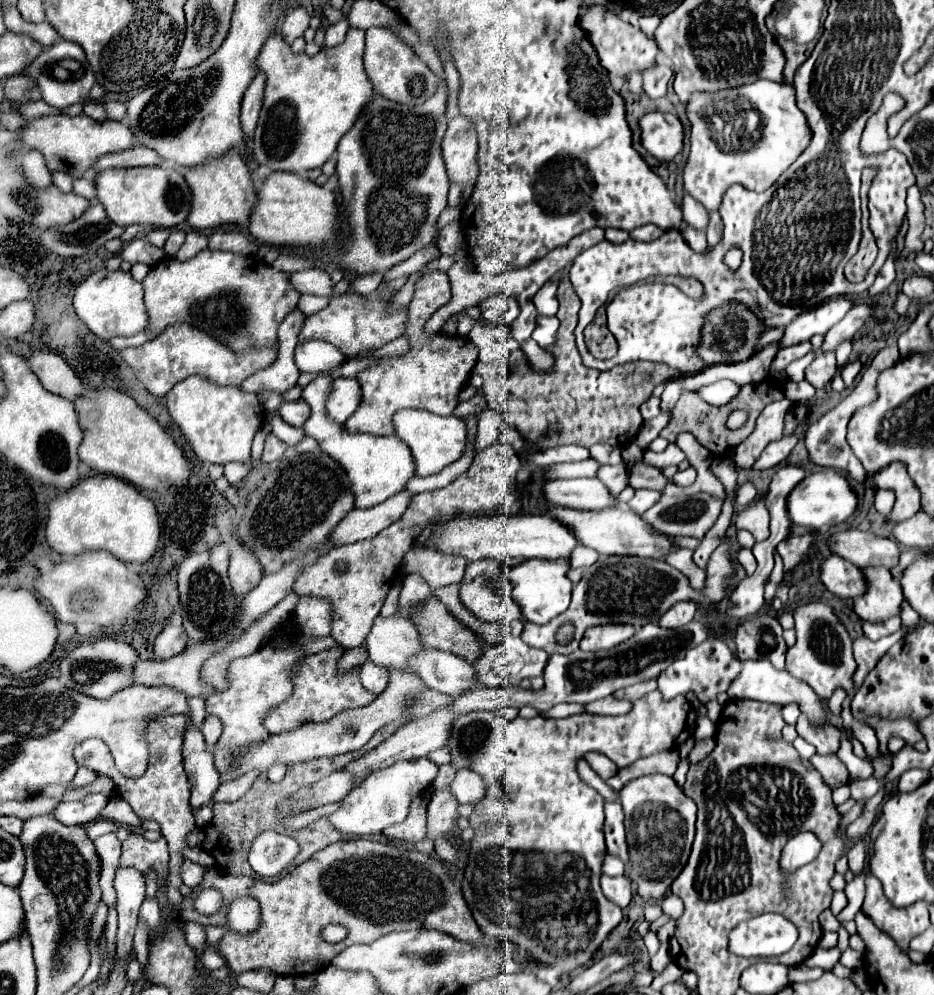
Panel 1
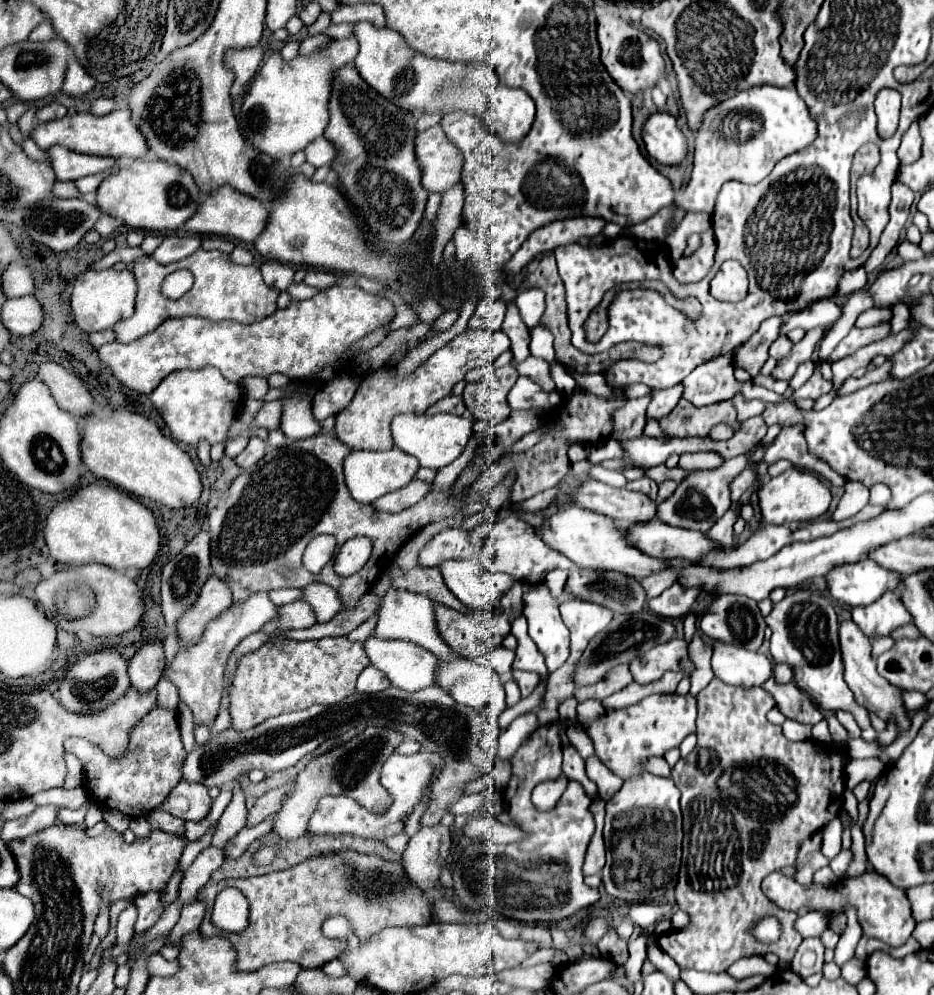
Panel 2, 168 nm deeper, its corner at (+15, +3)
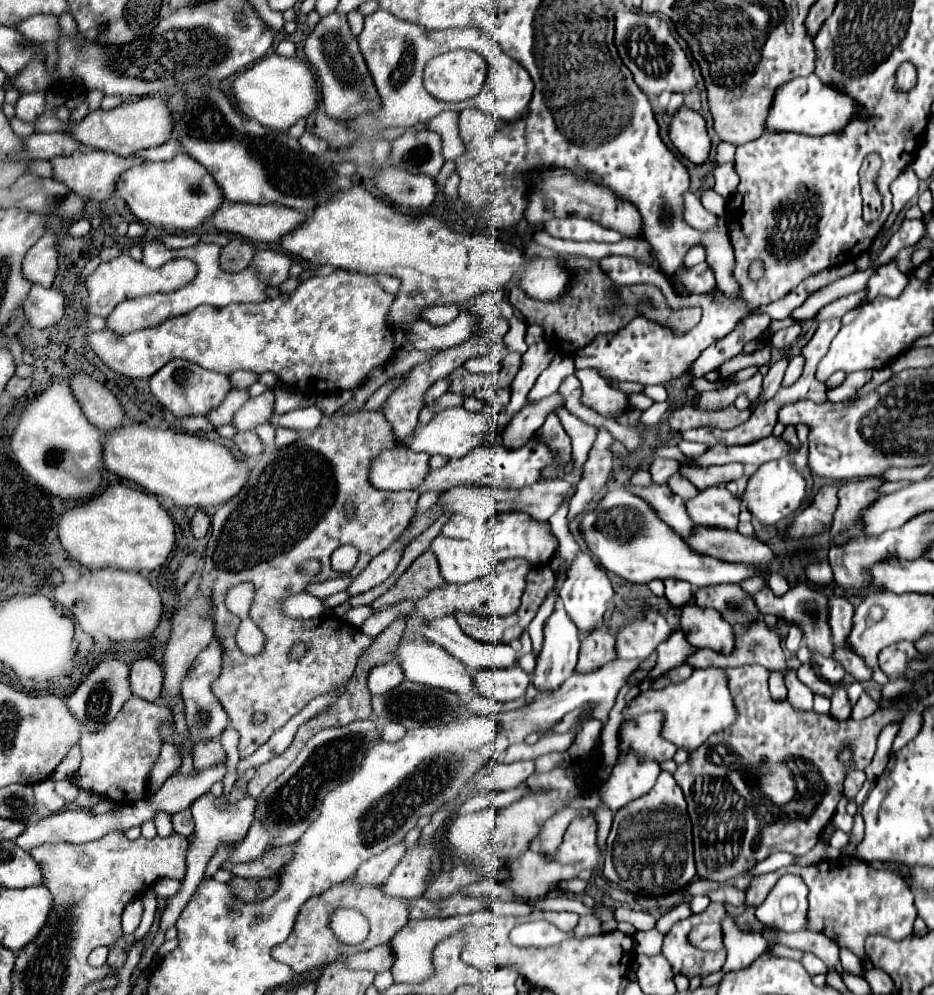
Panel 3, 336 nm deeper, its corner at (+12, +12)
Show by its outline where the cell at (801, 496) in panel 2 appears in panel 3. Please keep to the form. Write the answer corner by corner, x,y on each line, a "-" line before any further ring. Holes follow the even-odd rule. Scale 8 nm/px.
780,458
780,460
768,462
768,464
762,464
754,472
754,476
750,476
742,498
746,498
748,510
762,524
776,524
800,508
800,504
804,500
804,492
806,492
806,480
800,476
800,472
786,458

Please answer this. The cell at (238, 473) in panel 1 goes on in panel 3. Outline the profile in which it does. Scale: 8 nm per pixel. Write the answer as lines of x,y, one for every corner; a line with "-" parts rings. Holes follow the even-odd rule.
268,390
258,398
250,398
236,414
234,414
234,428
238,432
254,430
258,424
268,422
270,416
274,414
274,392

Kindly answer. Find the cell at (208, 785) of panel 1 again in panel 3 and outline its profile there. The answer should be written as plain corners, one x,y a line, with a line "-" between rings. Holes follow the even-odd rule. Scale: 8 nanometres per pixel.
208,792
208,794
200,796
198,800
194,800
192,806
190,806
190,810
192,810
192,816
194,816
194,822
196,822
196,832
194,832
194,842
188,846
188,856
186,856
188,872
186,872
186,878
184,878
184,882
182,882
180,892
170,900
168,908
164,910
162,918
160,918
160,930
158,930
156,938
152,940
152,944
144,950
144,954
142,954
136,970
146,970
148,964
152,962
154,954
158,952
158,948
164,944
164,932
166,932
166,928
170,928
170,926
176,924
182,908
190,902
190,898
192,898
194,892
198,890
200,880
204,878
206,864
208,864
208,860
214,856
216,848
218,848
220,844
224,844
224,842
240,842
240,840
246,836
246,830
250,828
250,824
252,824
252,820
254,820
256,802
254,802
254,798
246,796
244,800
240,800
240,802
236,802
236,804
222,804
218,798
212,796
212,792

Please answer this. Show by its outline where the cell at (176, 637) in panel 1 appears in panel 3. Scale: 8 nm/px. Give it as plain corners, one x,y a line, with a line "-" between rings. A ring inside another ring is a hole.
140,658
130,668
130,688
136,696
156,702
164,686
164,676
154,658

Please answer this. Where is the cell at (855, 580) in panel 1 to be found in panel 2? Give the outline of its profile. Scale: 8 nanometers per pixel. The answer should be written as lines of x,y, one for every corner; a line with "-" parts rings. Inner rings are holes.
873,559
857,561
853,565
839,565
839,569
829,571
827,585
837,601
851,607
871,605
883,593
897,593
903,585
901,573
893,573

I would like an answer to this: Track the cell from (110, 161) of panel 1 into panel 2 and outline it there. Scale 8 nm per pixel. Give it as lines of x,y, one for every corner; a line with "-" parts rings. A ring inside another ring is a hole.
59,145
51,147
45,153
51,159
51,167
59,181
75,181
85,175
95,175
117,163
117,159
113,159
113,157
95,157
95,155
73,153

